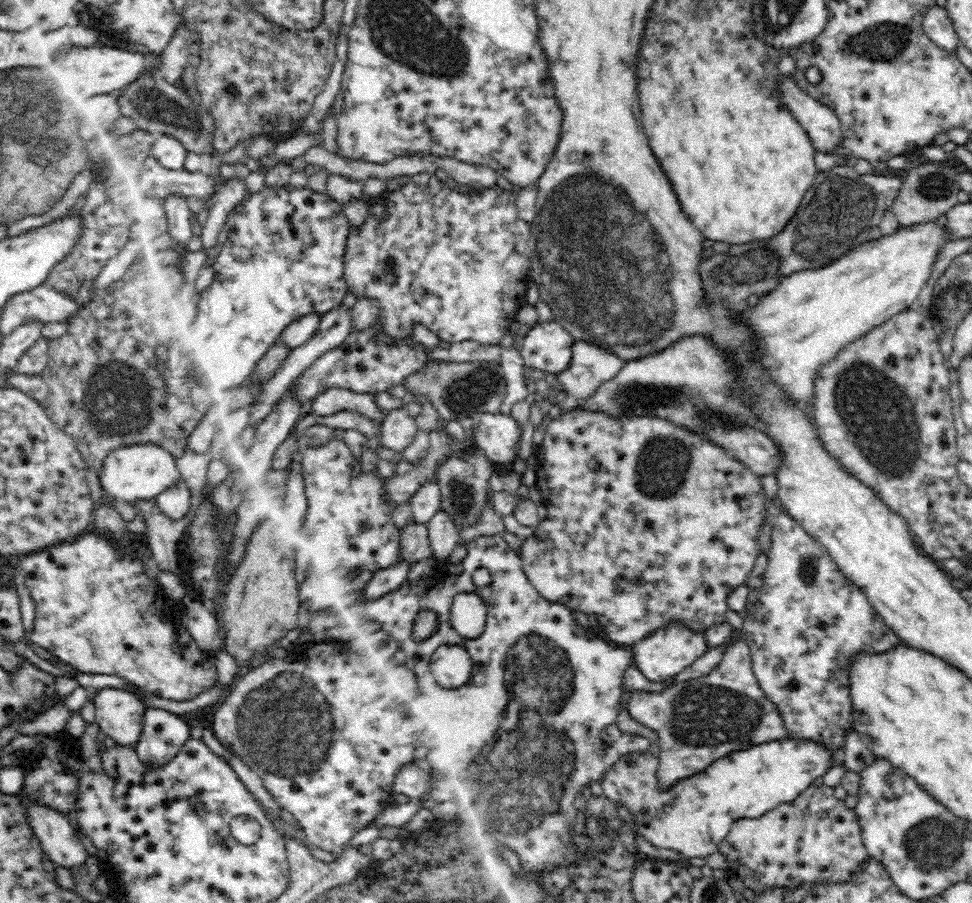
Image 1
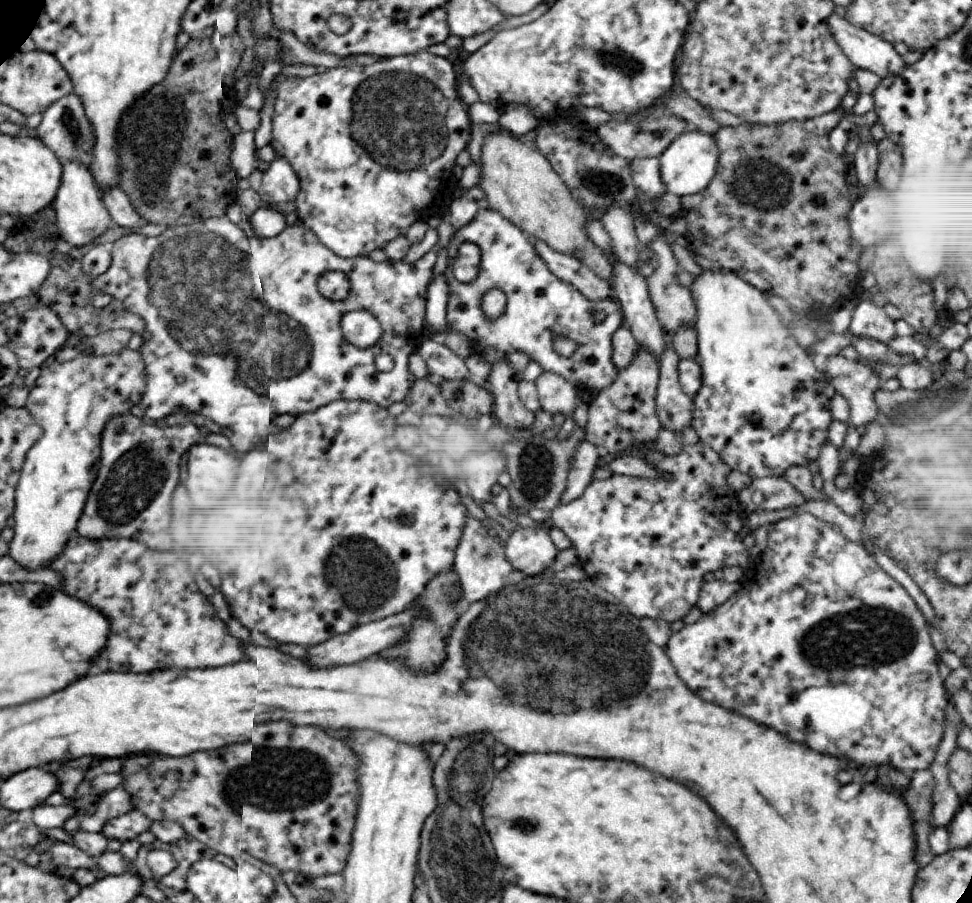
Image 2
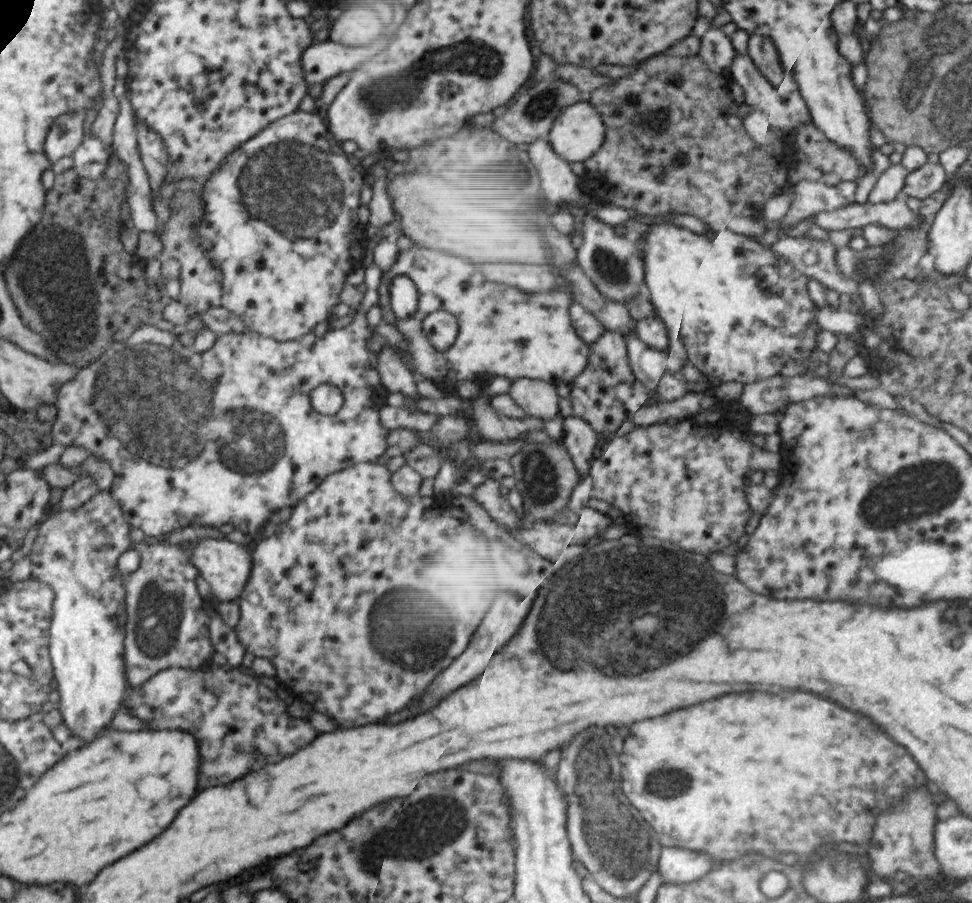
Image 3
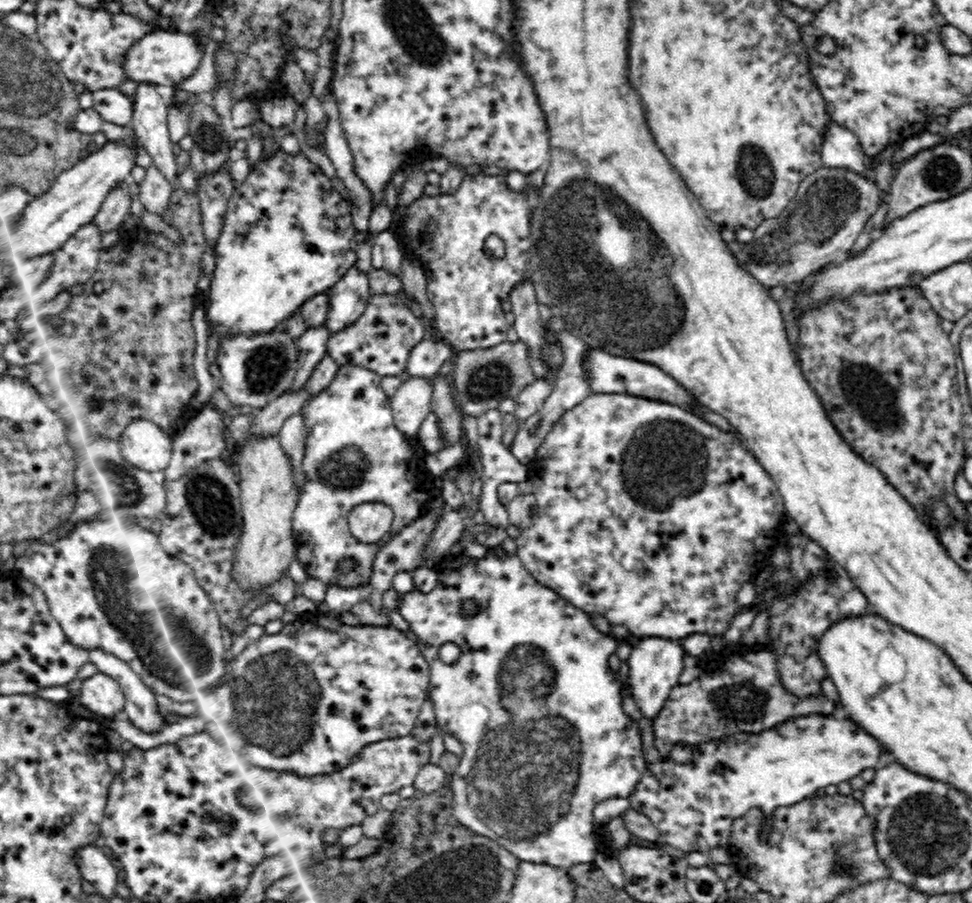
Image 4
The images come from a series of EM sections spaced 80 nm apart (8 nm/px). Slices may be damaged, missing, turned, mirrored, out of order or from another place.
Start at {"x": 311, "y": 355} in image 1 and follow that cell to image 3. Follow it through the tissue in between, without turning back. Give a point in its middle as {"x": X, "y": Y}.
{"x": 653, "y": 369}

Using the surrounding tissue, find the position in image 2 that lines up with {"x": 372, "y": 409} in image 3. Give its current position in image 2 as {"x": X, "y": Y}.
{"x": 401, "y": 356}

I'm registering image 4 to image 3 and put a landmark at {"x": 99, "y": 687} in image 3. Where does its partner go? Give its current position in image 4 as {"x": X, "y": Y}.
{"x": 809, "y": 746}

